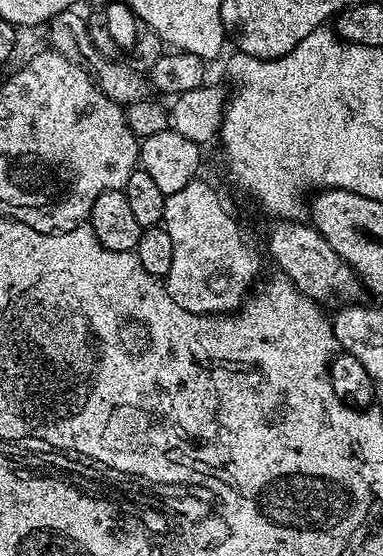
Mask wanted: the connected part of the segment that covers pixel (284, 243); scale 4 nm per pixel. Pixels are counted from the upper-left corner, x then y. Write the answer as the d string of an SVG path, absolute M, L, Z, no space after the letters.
M276 221L273 224L268 231L268 249L294 287L321 305L327 304L327 299L359 300L356 298L362 292L362 284L356 272L334 253L334 249L330 249L315 227L304 221Z

